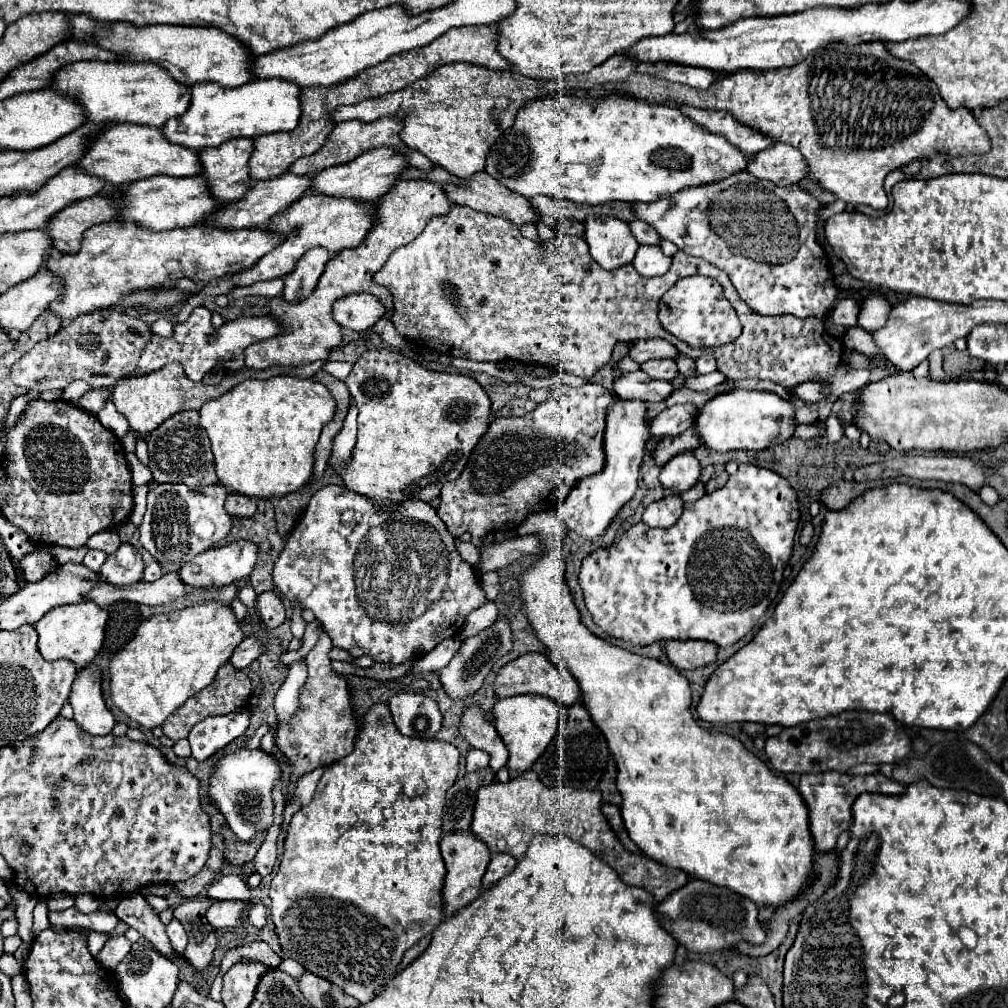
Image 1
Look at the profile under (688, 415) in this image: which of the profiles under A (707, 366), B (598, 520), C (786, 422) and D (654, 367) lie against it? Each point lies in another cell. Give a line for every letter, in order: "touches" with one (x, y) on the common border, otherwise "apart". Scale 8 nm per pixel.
A: apart
B: touches (649, 429)
C: touches (694, 418)
D: apart

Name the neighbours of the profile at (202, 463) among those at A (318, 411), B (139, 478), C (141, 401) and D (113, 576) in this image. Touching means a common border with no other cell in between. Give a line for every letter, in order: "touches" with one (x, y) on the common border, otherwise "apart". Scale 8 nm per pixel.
A: touches (210, 446)
B: touches (150, 472)
C: touches (169, 416)
D: apart

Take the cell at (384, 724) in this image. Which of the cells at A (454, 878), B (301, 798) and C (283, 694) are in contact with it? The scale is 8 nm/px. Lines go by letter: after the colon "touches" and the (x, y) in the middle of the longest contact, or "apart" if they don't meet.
A: touches (444, 875)
B: touches (311, 798)
C: apart

